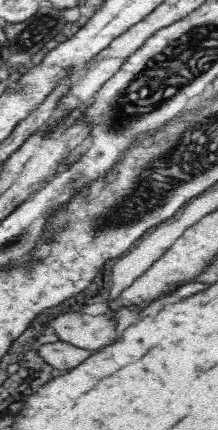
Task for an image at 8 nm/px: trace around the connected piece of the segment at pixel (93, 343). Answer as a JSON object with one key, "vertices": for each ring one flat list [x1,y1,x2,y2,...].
{"vertices":[[65,313,61,317,57,317,55,321,51,321,51,328,59,336,61,341,70,343,77,347,85,347,85,349,99,349,107,343,111,343,117,337,117,327,115,321,109,315,87,315,81,313]]}

